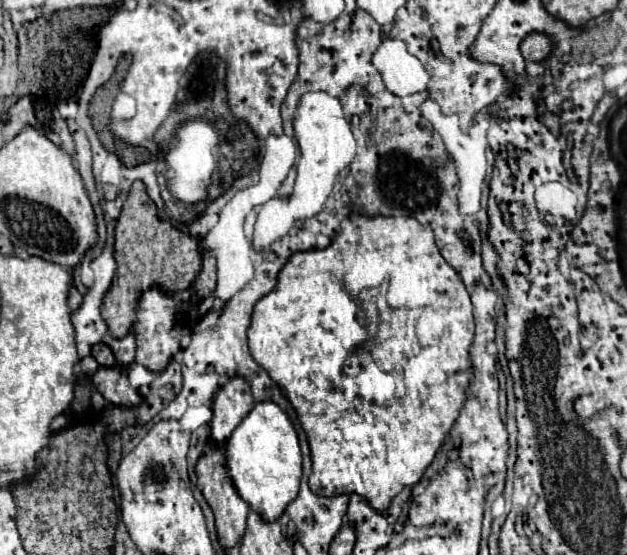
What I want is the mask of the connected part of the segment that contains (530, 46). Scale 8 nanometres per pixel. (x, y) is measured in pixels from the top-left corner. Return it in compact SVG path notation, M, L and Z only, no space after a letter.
M543 34L539 36L527 36L527 40L523 40L523 58L525 60L545 60L551 54L551 40Z

